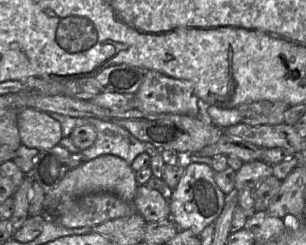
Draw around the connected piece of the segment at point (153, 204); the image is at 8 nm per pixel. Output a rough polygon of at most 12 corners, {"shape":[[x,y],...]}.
{"shape":[[138,185],[133,204],[146,222],[171,216],[169,200]]}

